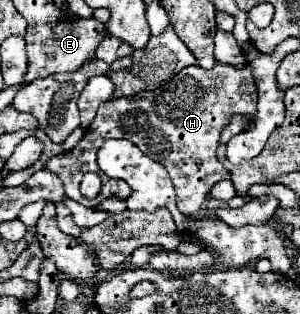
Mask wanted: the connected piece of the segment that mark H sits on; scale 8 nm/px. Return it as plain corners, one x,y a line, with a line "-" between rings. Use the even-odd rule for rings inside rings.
216,64
210,70
204,70
200,66
186,66
162,88
138,92
134,96
110,98
108,102
104,102
98,108
98,114
88,126
84,138
70,152
62,152
62,156
52,156
46,162
46,170
58,174
64,184
66,196
84,204
86,208
94,208
110,194
126,200
130,196
128,184
116,178
108,178
106,174
102,176
96,164
96,152
100,150
102,142
110,138
126,138
142,148
146,156
158,160
168,170
176,188
178,210
186,216
192,216
202,208
202,202
206,200
210,188
218,180
228,178
228,170
216,158
222,130
236,114
248,114
250,128
256,114
256,100
258,94
252,70
248,66
234,68
230,64
-
86,172
96,172
102,178
102,190
94,200
88,200
80,194
80,182

